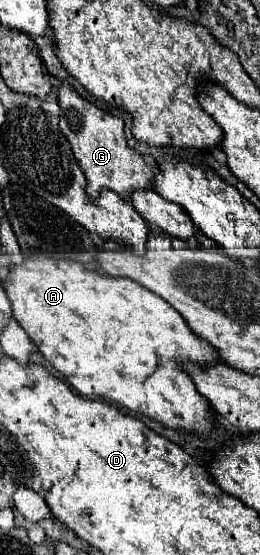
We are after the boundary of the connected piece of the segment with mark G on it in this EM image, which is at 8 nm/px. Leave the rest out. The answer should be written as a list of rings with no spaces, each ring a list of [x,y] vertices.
[[[66,81],[58,91],[58,103],[60,103],[60,131],[66,135],[72,153],[86,175],[88,181],[86,193],[92,201],[100,197],[102,189],[112,189],[124,201],[130,201],[130,195],[134,191],[152,189],[154,173],[146,165],[146,161],[132,147],[128,147],[124,137],[124,121],[120,117],[114,117],[98,109],[90,101],[82,99]]]

